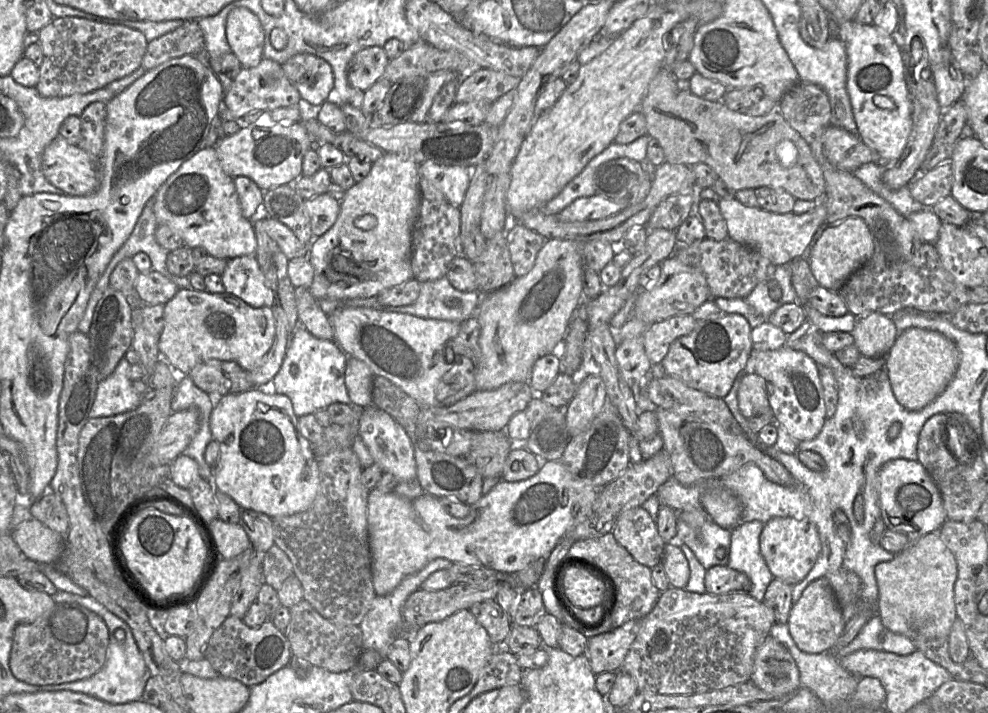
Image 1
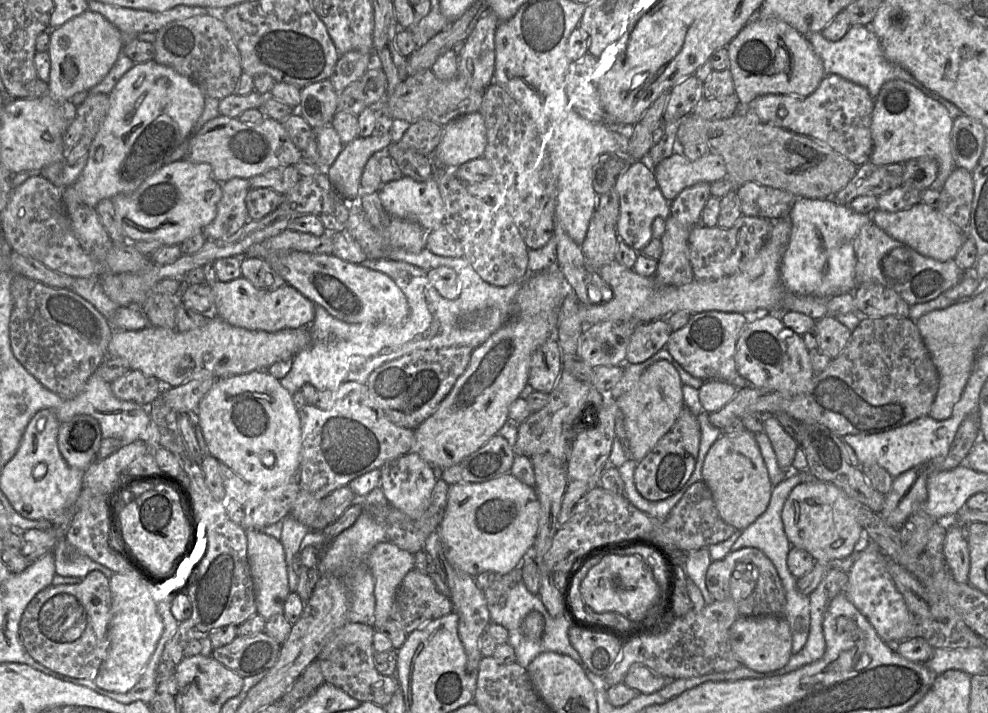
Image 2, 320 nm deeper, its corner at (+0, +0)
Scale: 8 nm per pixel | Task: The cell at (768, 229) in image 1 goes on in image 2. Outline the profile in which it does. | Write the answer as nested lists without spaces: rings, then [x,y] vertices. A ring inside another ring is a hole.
[[[890,80],[884,83],[874,99],[871,134],[873,149],[869,162],[874,165],[904,164],[919,157],[931,157],[938,163],[938,175],[933,186],[940,190],[956,167],[951,153],[951,130],[954,119],[938,101],[930,98],[912,84],[903,80]]]

